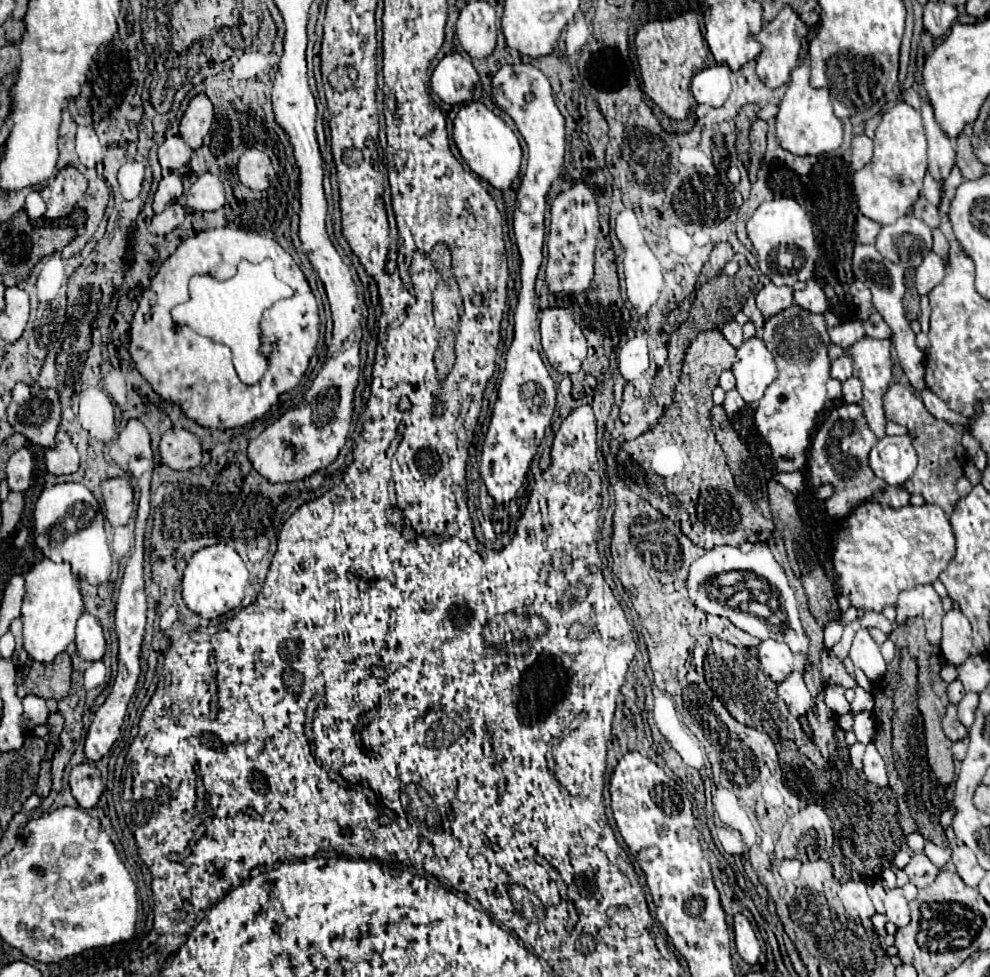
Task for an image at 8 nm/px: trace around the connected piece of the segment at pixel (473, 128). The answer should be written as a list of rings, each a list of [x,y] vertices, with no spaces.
[[[471,102],[461,106],[455,118],[455,130],[453,140],[467,162],[467,166],[483,180],[487,180],[497,190],[511,188],[513,180],[519,176],[521,166],[521,146],[513,130],[497,116],[493,114],[483,102]]]

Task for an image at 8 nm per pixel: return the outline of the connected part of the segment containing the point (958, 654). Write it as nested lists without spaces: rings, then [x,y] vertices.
[[[949,610],[943,618],[941,652],[945,660],[961,666],[971,656],[971,624],[961,610]]]

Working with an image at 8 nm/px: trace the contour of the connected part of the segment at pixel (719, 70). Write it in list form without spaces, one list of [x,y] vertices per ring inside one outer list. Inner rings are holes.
[[[717,64],[699,70],[691,80],[691,92],[699,104],[719,108],[731,94],[731,68]]]

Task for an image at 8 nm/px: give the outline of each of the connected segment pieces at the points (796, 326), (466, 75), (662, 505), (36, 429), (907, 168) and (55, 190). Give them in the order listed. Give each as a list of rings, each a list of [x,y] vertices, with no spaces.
[[[793,304],[787,310],[765,320],[763,342],[771,354],[775,354],[779,376],[765,390],[755,410],[755,424],[773,450],[779,472],[803,472],[807,464],[807,452],[811,446],[811,430],[821,414],[827,400],[827,380],[831,378],[829,368],[829,332],[823,314],[811,314],[801,306]]]
[[[447,54],[433,70],[431,88],[447,104],[463,104],[473,98],[479,76],[469,60],[461,54]]]
[[[719,330],[701,332],[685,354],[673,404],[663,412],[655,428],[625,442],[617,456],[621,480],[663,516],[673,520],[695,546],[705,550],[719,544],[741,546],[743,542],[765,542],[775,528],[773,520],[767,520],[747,494],[735,486],[725,454],[711,428],[711,392],[721,372],[729,370],[733,362],[735,348]]]
[[[17,384],[7,408],[9,424],[15,432],[27,436],[33,444],[43,448],[55,446],[55,434],[61,420],[59,396],[53,388],[37,388]]]
[[[901,102],[893,110],[883,114],[881,124],[875,130],[875,154],[867,166],[853,176],[859,212],[879,224],[891,224],[905,216],[915,204],[923,188],[923,176],[927,170],[927,140],[921,122],[921,112]]]
[[[75,166],[61,168],[55,180],[41,190],[41,196],[47,202],[45,216],[47,218],[69,216],[77,200],[85,194],[85,190],[87,190],[87,178]]]

